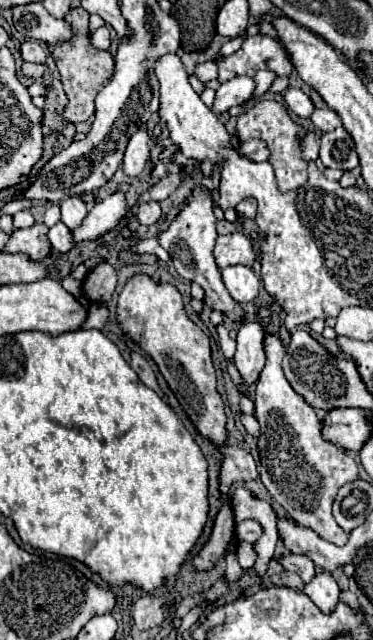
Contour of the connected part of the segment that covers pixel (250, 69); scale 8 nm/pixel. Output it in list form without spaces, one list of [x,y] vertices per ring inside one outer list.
[[[270,36],[246,38],[242,48],[218,62],[218,82],[228,82],[236,76],[254,76],[258,70],[272,70],[276,76],[290,76],[292,64],[282,48]]]

